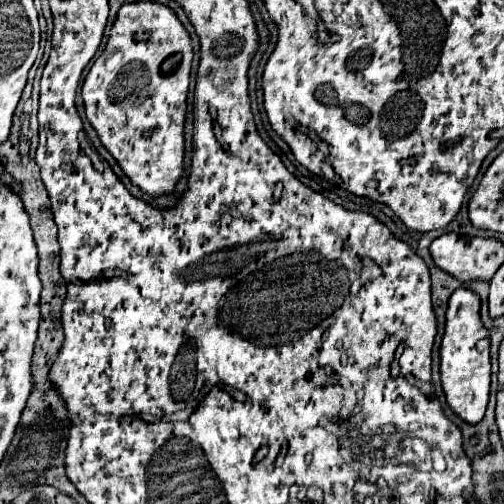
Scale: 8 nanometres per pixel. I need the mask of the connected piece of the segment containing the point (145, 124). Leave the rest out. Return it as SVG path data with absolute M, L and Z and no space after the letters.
M125 3L113 23L107 45L103 53L91 65L83 87L85 115L93 129L97 131L105 149L115 157L123 173L149 195L163 195L175 189L177 179L183 173L183 121L187 113L187 91L189 91L189 73L193 61L193 47L189 33L177 19L177 15L159 3Z

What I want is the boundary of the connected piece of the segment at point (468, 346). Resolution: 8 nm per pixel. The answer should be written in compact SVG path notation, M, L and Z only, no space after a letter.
M457 289L447 307L447 327L441 341L441 383L447 397L447 405L467 423L477 423L485 415L491 385L489 349L477 351L477 341L489 337L481 321L479 295L469 289Z

